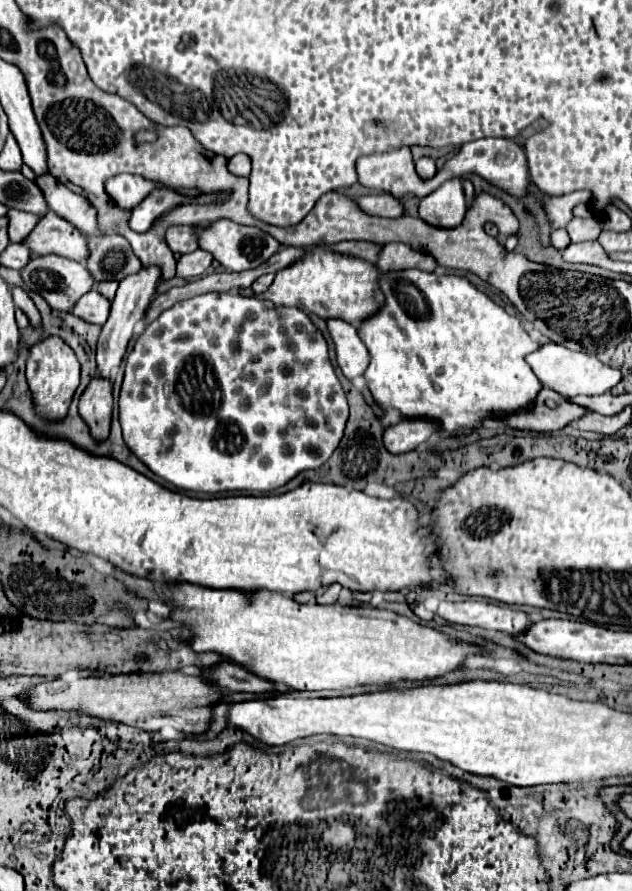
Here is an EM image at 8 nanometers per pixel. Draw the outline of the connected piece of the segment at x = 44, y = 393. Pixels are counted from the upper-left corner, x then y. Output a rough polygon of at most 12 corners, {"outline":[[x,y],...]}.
{"outline":[[57,335],[29,349],[37,413],[63,419],[79,385],[75,351]]}

